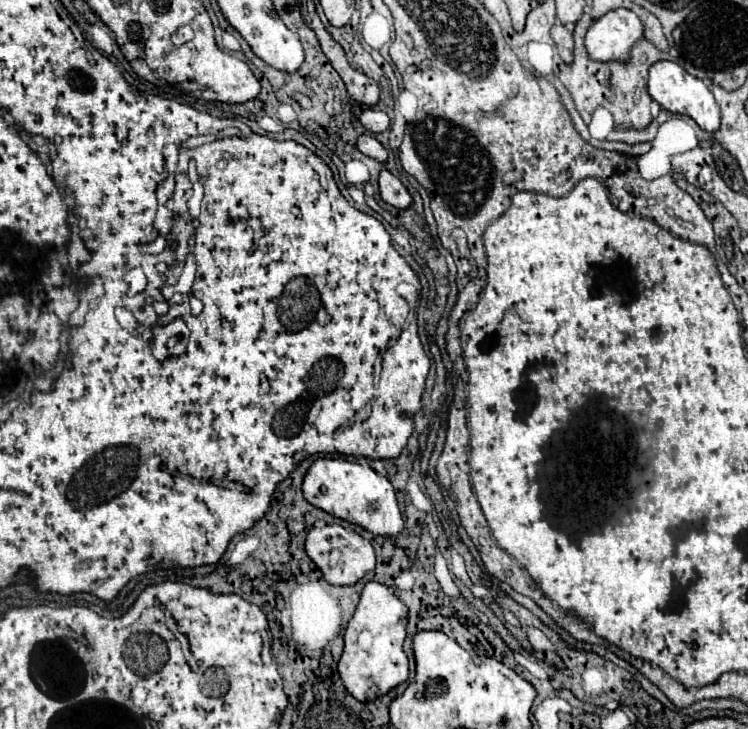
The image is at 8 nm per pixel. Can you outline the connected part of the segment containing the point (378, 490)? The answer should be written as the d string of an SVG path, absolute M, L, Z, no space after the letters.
M318 458L304 478L302 492L312 506L322 508L332 516L338 516L352 524L358 524L372 534L396 536L404 530L404 520L390 480L374 472L370 466L344 458Z

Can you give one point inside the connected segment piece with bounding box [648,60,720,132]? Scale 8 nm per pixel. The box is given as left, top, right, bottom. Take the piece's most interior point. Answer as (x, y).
(675, 90)

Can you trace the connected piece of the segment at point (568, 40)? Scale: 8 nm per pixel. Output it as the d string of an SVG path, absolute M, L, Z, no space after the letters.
M556 24L552 28L552 38L558 46L558 52L560 52L560 58L566 62L566 64L572 64L572 52L574 52L574 38L572 38L572 32L562 26L562 24Z

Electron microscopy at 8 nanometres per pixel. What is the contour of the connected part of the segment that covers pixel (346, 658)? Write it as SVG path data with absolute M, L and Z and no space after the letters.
M366 582L360 602L344 634L344 652L338 662L338 674L346 690L356 700L372 700L386 694L394 686L408 680L408 658L404 654L404 638L408 624L408 608L396 594L380 582Z

